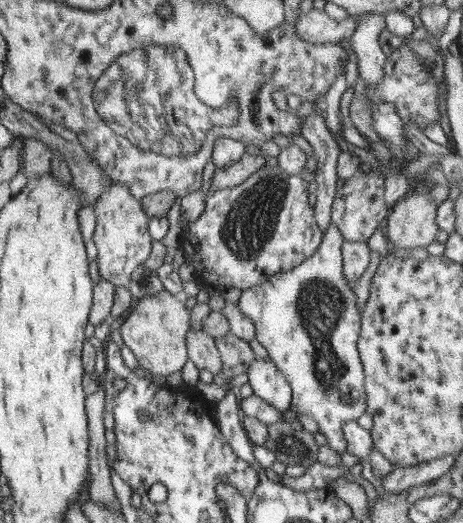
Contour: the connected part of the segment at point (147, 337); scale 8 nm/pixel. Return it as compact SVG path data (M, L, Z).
M167 290L139 298L133 312L121 325L124 346L135 354L139 366L145 368L148 377L163 382L167 376L179 372L189 360L186 334L190 329L190 310L187 310L183 296L173 295Z

